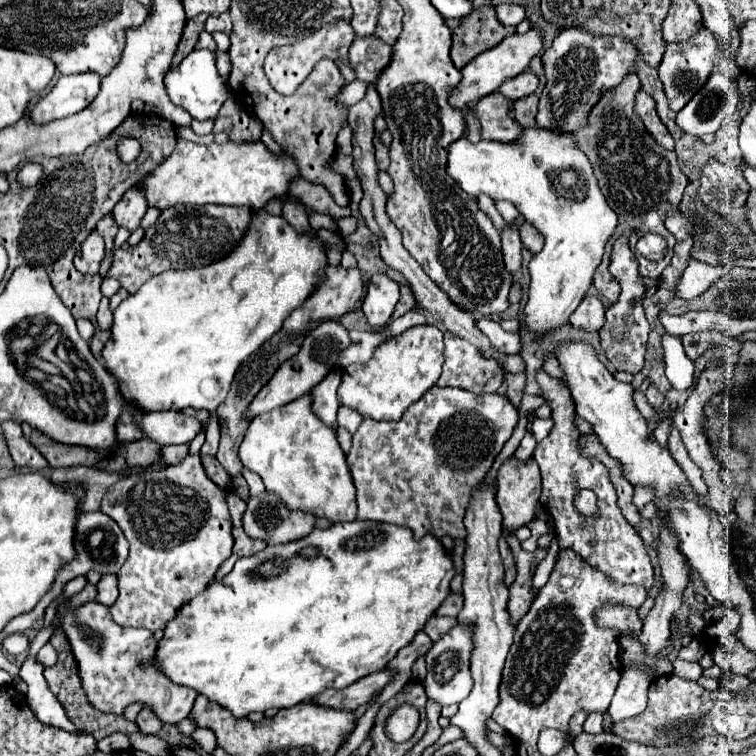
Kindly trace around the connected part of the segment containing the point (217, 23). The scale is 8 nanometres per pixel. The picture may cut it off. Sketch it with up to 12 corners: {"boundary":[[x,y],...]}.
{"boundary":[[228,14],[218,18],[210,16],[206,32],[232,32],[232,20]]}

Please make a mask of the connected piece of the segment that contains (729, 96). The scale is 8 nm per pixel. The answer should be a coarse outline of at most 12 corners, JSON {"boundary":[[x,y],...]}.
{"boundary":[[714,72],[676,114],[690,136],[712,134],[738,106],[738,86]]}

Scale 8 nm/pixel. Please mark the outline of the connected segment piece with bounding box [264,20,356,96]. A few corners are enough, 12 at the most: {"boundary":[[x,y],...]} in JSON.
{"boundary":[[344,20],[330,22],[292,46],[272,49],[266,76],[294,94],[314,64],[330,58],[342,76],[356,74],[348,50],[356,38]]}

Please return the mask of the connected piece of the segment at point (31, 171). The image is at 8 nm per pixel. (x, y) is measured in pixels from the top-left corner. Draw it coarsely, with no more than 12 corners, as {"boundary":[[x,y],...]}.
{"boundary":[[28,162],[20,169],[20,184],[35,186],[42,179],[39,164]]}

